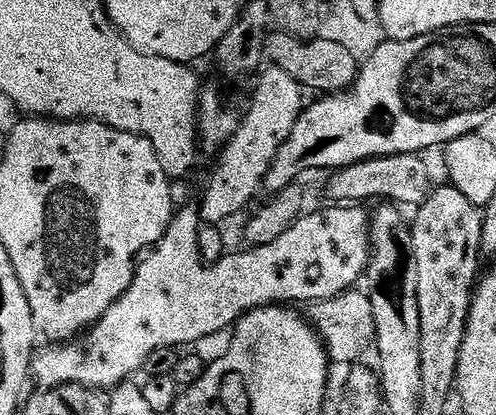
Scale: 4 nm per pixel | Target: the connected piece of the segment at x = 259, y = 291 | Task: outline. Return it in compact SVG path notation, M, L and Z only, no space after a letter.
M192 207L180 208L178 210L178 212L176 212L174 214L174 216L172 216L171 226L168 227L168 229L165 231L165 235L159 240L159 242L157 242L154 245L154 247L150 250L150 252L148 252L146 254L146 256L144 256L142 258L142 260L140 260L138 262L137 268L135 270L135 278L131 280L131 286L128 287L128 289L125 291L125 295L121 295L121 299L117 299L117 303L113 303L113 307L109 307L109 311L105 311L105 315L101 315L101 319L99 320L98 323L96 323L95 325L92 325L90 329L80 333L78 337L76 337L76 338L74 338L74 339L72 339L66 343L52 344L50 347L47 347L47 348L51 348L51 349L45 350L44 353L42 350L42 352L40 352L38 354L38 356L36 356L34 358L33 377L34 377L34 380L37 379L40 381L40 383L41 383L40 386L42 386L43 389L54 389L55 386L57 386L57 385L70 385L70 384L72 384L72 385L83 385L84 388L92 389L94 391L110 391L116 385L119 385L120 383L122 383L122 381L128 380L128 378L130 378L132 375L135 375L135 374L131 374L131 373L135 373L137 371L139 373L140 370L142 370L144 368L146 361L153 354L153 351L160 350L161 348L173 348L173 349L178 350L180 347L182 347L181 345L187 345L187 347L194 346L195 342L203 339L205 336L213 335L214 332L221 332L223 330L226 330L226 331L230 330L232 328L232 326L234 326L235 322L239 320L239 318L243 317L247 313L251 313L255 309L263 308L264 305L286 306L288 303L295 303L295 302L291 302L291 301L307 301L306 303L314 303L314 302L319 302L319 301L331 300L334 297L341 296L342 293L346 293L348 290L354 290L356 288L356 286L358 286L360 284L362 275L363 275L364 271L367 270L367 261L369 260L369 258L371 258L371 250L369 248L369 246L371 244L371 218L369 216L368 210L366 210L366 211L363 210L363 209L366 209L363 207L331 207L331 208L335 208L335 209L323 209L320 211L320 213L308 212L306 215L297 218L294 225L291 225L289 227L289 231L285 231L285 235L281 235L281 239L277 239L273 243L269 243L268 245L257 245L257 246L248 248L246 250L248 253L239 253L236 255L236 257L231 257L232 255L224 255L224 257L222 259L220 259L219 261L213 261L213 262L208 263L208 262L205 262L201 259L201 255L199 254L199 248L197 247L197 235L199 234L199 227L201 224L201 213L200 213L200 210L198 208L195 208L195 209L191 209L191 208Z

